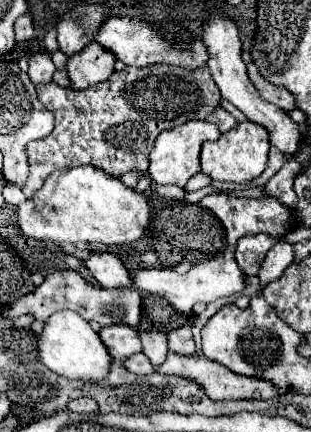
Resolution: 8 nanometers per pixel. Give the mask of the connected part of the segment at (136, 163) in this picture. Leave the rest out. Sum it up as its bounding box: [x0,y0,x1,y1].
[22,63,222,197]

